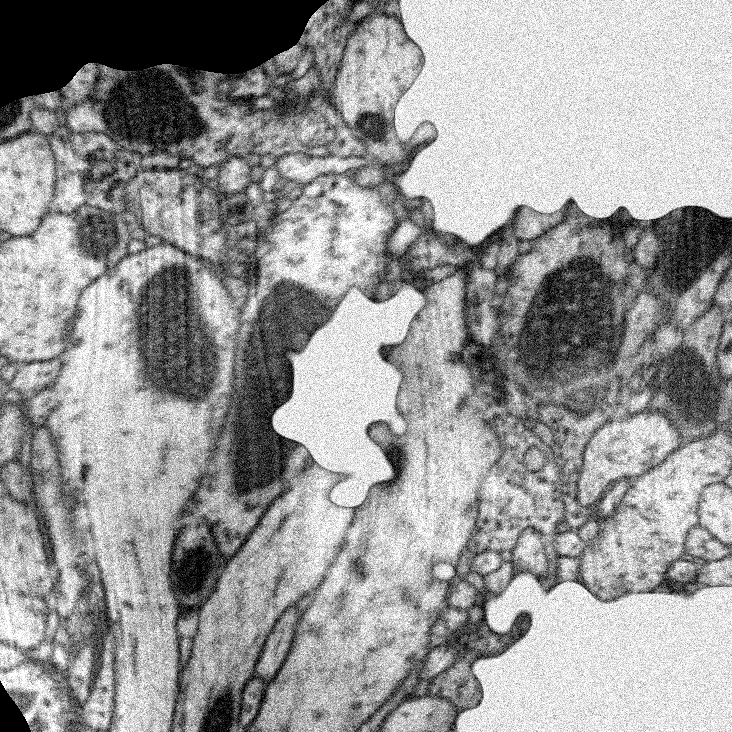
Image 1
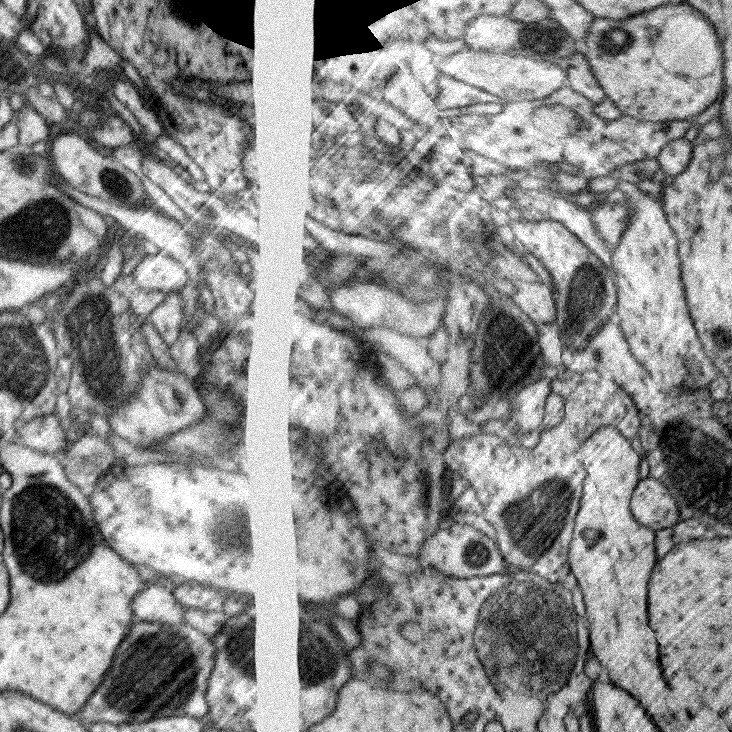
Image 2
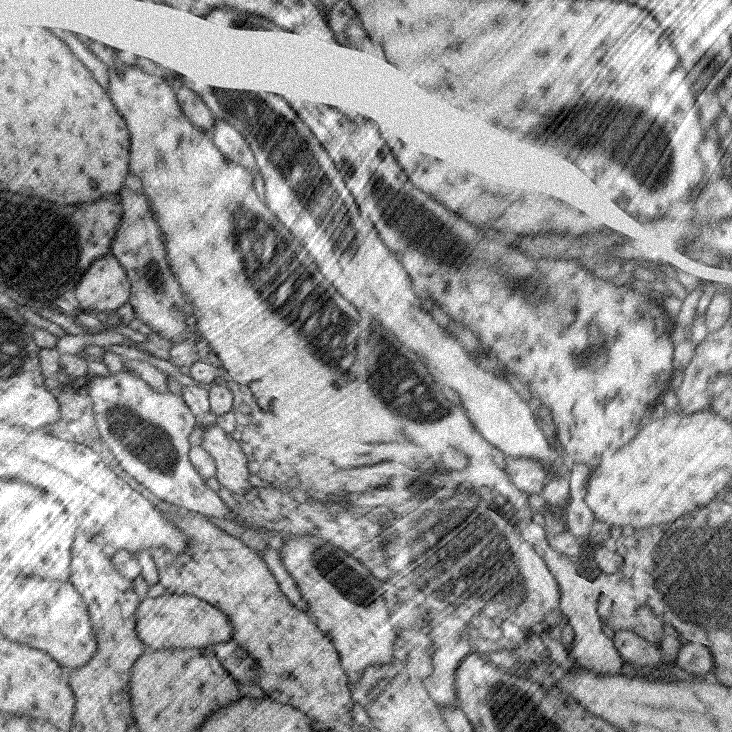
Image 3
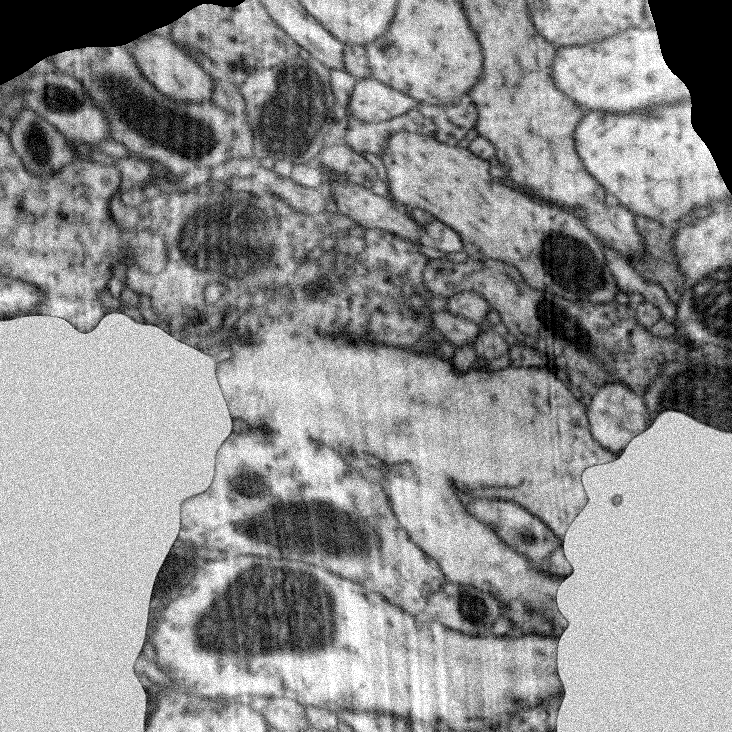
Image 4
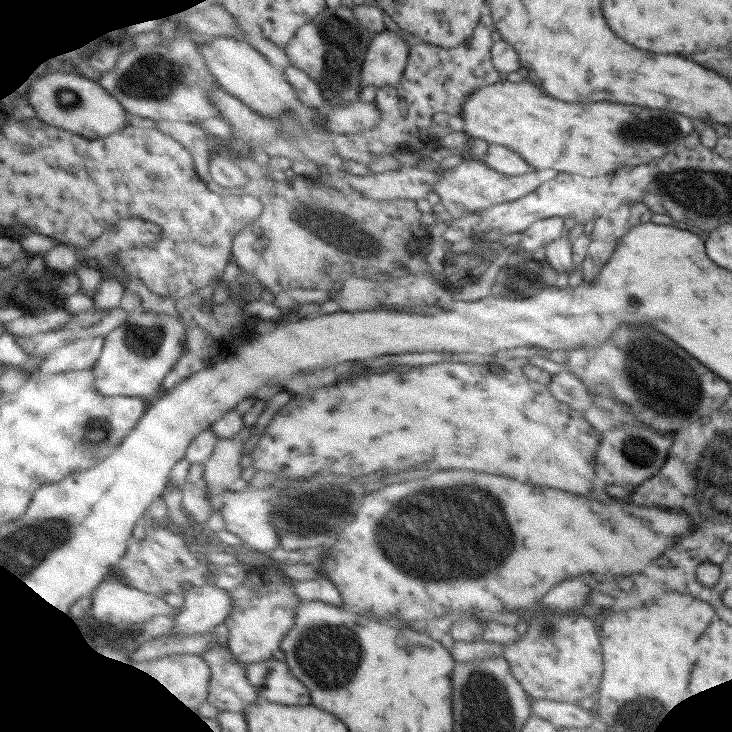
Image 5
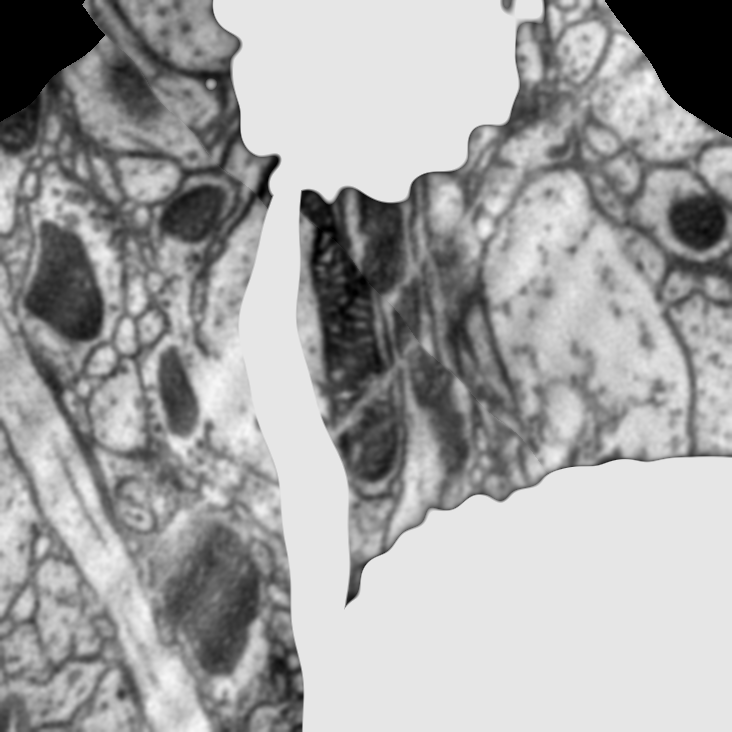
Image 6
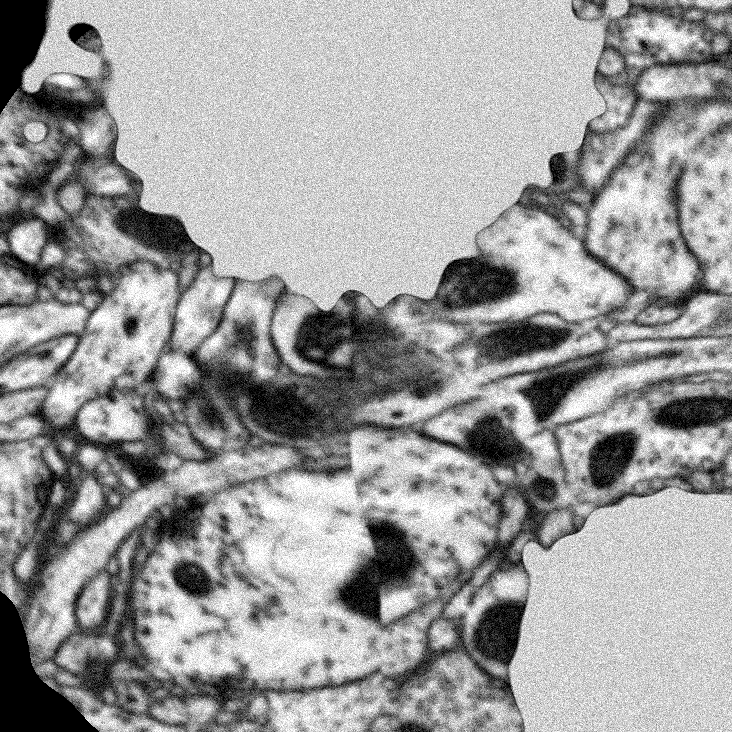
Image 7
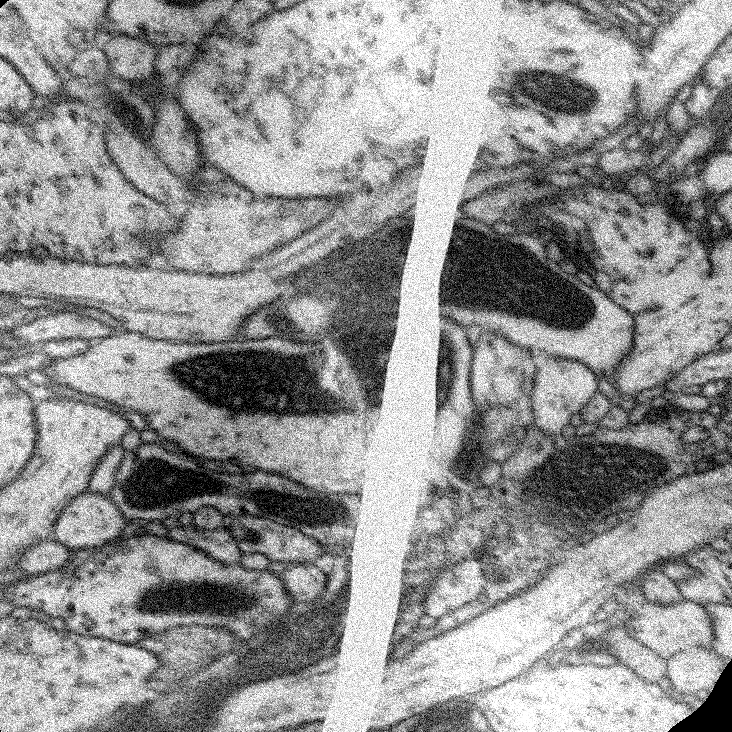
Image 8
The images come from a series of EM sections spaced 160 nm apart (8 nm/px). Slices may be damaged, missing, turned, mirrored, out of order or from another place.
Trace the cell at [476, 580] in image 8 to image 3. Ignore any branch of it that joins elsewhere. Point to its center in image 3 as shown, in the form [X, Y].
[230, 469]

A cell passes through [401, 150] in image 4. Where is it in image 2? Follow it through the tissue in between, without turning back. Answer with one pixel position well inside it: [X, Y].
[653, 318]

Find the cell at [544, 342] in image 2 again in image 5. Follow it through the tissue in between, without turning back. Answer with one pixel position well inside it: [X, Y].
[542, 231]

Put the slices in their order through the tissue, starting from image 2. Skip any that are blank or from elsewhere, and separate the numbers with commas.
2, 5, 4, 1, 3, 6, 8, 7

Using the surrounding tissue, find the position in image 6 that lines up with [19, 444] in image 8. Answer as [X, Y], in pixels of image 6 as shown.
[190, 67]

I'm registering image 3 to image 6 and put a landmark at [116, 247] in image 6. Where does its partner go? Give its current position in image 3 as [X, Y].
[152, 376]

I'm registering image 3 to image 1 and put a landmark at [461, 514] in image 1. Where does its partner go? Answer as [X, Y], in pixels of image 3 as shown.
[260, 375]

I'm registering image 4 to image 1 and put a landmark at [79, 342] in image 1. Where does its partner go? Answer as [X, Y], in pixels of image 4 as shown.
[249, 698]

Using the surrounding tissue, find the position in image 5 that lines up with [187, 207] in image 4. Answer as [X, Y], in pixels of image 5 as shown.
[261, 174]

